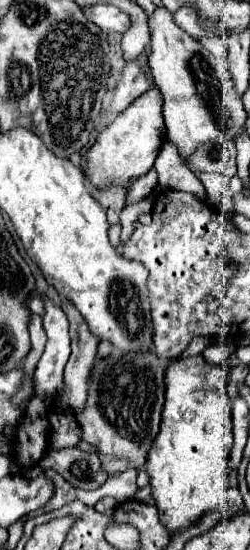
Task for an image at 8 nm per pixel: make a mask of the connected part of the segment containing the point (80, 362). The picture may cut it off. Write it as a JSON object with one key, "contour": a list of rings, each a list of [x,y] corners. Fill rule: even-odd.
{"contour":[[[65,301],[61,307],[71,323],[69,333],[71,333],[71,349],[73,349],[63,373],[65,389],[61,395],[61,405],[69,405],[71,411],[79,411],[81,407],[85,407],[87,377],[93,367],[99,337],[89,331],[83,315],[75,309],[75,305]]]}

